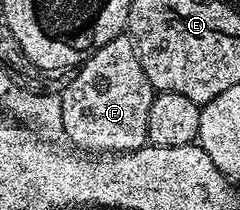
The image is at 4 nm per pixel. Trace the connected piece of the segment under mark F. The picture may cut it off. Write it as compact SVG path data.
M127 34L114 37L102 50L94 53L79 68L71 73L72 81L59 93L62 102L63 135L68 136L67 143L73 149L83 150L89 154L119 154L133 152L148 144L146 121L150 119L150 102L154 90L150 86L150 78L146 78L146 70L142 70L142 62L138 60L132 38Z

